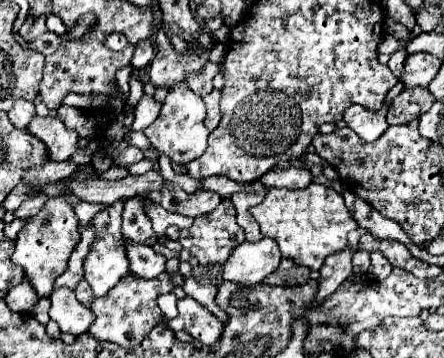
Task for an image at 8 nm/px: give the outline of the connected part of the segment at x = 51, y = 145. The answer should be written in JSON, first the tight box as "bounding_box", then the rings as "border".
{"bounding_box":[27,116,77,162],"border":[[[33,116],[33,120],[27,126],[27,132],[39,138],[47,148],[47,158],[51,162],[63,162],[75,152],[77,134],[65,130],[63,122],[57,116]]]}

